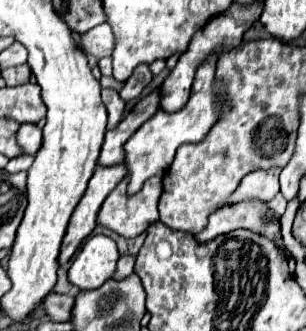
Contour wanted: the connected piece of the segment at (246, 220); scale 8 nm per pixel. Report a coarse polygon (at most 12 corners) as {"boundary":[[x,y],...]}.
{"boundary":[[238,203],[208,217],[196,235],[208,243],[218,235],[250,229],[270,241],[280,235],[280,221],[260,231],[266,203]]}

